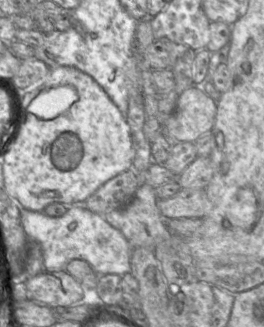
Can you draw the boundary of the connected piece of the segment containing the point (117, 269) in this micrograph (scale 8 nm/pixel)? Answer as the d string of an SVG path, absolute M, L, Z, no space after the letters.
M79 207L68 209L60 217L48 216L44 211L21 209L21 224L29 240L34 240L41 245L45 271L66 271L66 266L71 260L79 259L86 261L97 275L117 274L122 276L130 273L132 247L122 232L111 226L103 215Z

